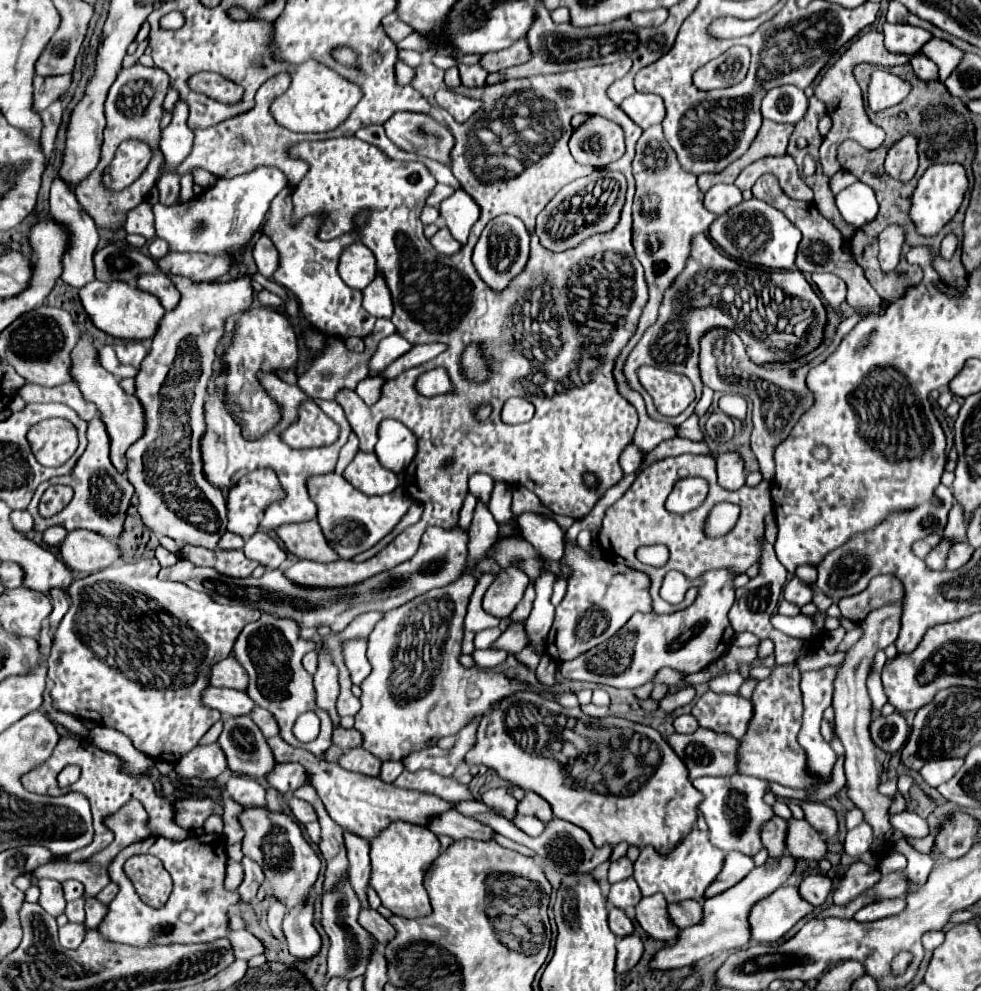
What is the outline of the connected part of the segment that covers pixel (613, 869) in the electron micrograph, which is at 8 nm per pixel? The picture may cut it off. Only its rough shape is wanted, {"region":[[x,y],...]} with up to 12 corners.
{"region":[[626,856],[610,862],[610,884],[632,876]]}

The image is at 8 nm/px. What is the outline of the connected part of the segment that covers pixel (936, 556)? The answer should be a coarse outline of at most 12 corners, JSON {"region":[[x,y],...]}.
{"region":[[942,538],[926,556],[928,570],[944,570],[952,540]]}

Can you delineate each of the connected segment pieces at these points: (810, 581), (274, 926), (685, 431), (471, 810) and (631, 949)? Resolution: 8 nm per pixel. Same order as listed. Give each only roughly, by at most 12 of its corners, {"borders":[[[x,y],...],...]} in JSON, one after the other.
{"borders":[[[800,566],[796,575],[816,590],[817,568]],[[274,902],[268,910],[268,926],[280,944],[286,906]],[[695,414],[676,430],[678,436],[700,442],[704,434]],[[458,802],[458,812],[490,812],[482,802]],[[636,934],[618,942],[616,972],[638,964],[644,946]]]}

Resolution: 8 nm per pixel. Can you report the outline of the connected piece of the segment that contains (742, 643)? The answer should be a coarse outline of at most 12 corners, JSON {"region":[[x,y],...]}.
{"region":[[742,632],[734,636],[734,644],[740,648],[760,646],[754,634]]}

